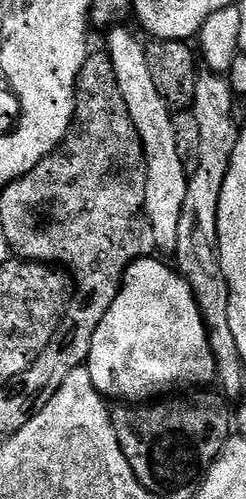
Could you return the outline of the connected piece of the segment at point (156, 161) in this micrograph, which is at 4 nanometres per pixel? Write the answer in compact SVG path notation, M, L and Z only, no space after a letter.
M121 25L107 32L106 53L114 65L114 77L118 81L118 93L122 93L122 101L126 101L126 113L130 113L130 121L134 121L134 129L138 129L144 146L144 156L148 162L146 165L146 213L154 229L156 251L172 253L178 245L178 221L182 218L182 205L186 202L188 174L178 158L178 145L174 141L174 125L172 124L173 112L168 102L162 97L162 93L158 93L158 85L154 85L145 44L143 42L140 44L127 31L128 29L127 26Z

